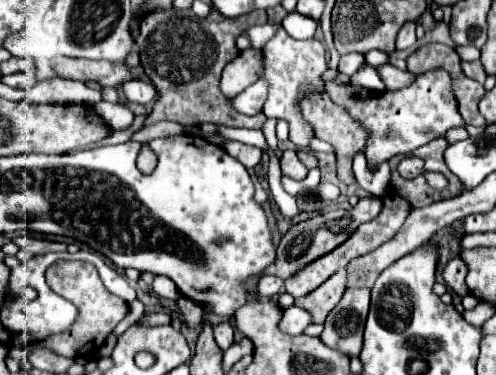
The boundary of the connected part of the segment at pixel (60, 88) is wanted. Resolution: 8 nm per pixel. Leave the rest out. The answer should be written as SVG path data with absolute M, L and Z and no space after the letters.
M51 77L39 81L33 89L25 91L25 97L29 103L87 103L95 105L101 101L101 93L95 89L89 89L81 81Z

